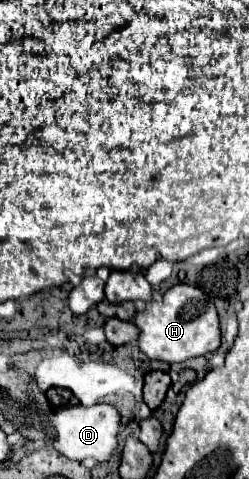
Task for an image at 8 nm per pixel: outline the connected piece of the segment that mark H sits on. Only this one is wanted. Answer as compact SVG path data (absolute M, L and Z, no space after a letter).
M174 284L164 293L162 302L148 302L142 312L136 312L132 322L140 330L140 350L152 360L162 360L168 364L184 362L188 358L210 354L220 346L216 306L200 288L190 284Z

